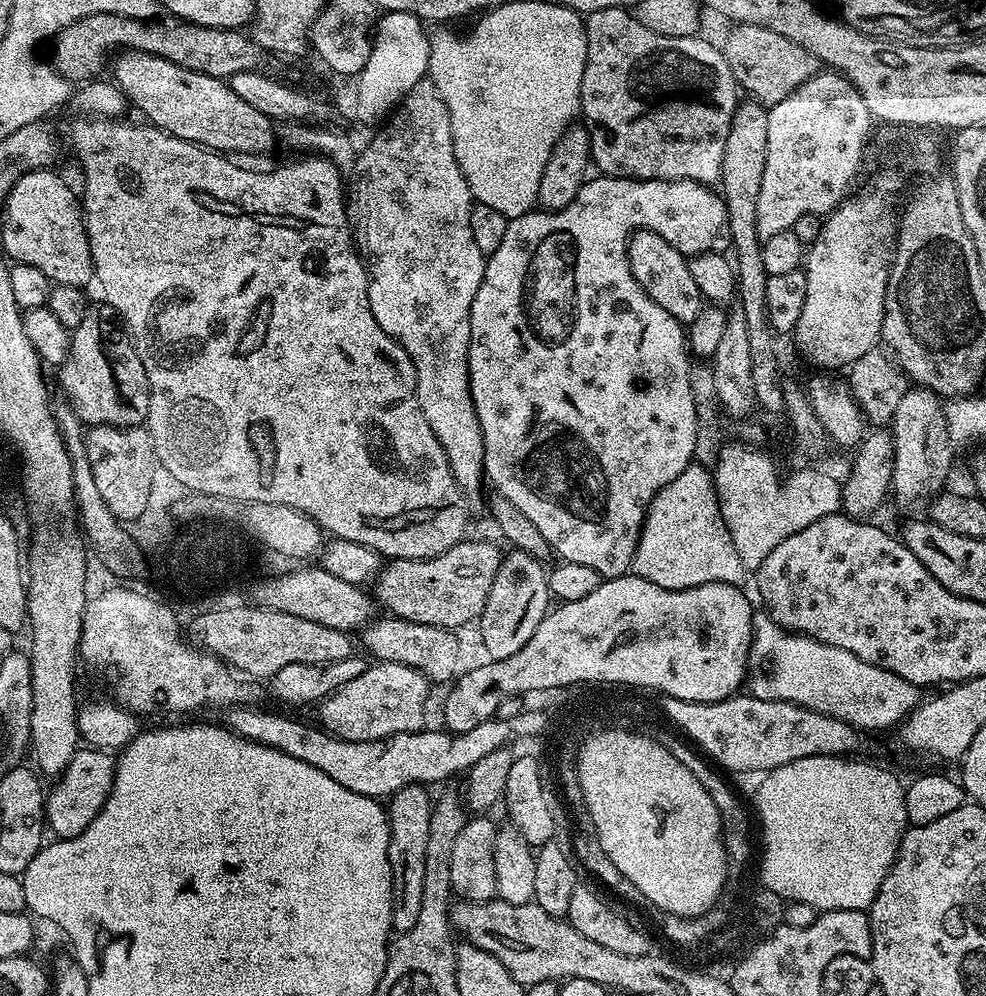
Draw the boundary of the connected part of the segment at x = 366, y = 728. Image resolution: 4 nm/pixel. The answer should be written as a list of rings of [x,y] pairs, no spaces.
[[[373,663],[365,667],[358,678],[338,686],[338,690],[320,701],[319,727],[340,740],[350,742],[374,742],[403,732],[419,732],[425,727],[424,711],[428,708],[428,687],[428,677],[410,666]]]

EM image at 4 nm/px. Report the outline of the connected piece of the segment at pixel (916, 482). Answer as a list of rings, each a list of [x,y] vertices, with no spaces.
[[[909,387],[906,398],[894,410],[890,431],[894,438],[894,470],[891,491],[904,504],[915,500],[931,501],[945,491],[948,475],[952,472],[954,445],[944,413],[945,401],[929,388]]]

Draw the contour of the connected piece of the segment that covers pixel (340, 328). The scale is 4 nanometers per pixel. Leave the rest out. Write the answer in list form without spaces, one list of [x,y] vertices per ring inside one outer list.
[[[80,118],[72,124],[68,132],[68,140],[72,143],[72,152],[84,171],[84,192],[82,191],[82,211],[84,213],[84,225],[92,251],[92,270],[95,283],[100,283],[100,292],[104,295],[103,303],[122,321],[127,335],[136,346],[136,353],[146,370],[148,379],[148,418],[146,431],[152,440],[156,451],[156,459],[159,467],[164,468],[186,488],[189,493],[202,495],[222,495],[224,498],[249,499],[256,503],[278,503],[282,506],[292,507],[304,515],[308,515],[319,528],[323,529],[329,537],[337,540],[349,540],[358,542],[362,546],[370,546],[370,550],[379,552],[381,557],[393,560],[428,560],[432,556],[441,556],[450,546],[459,544],[465,539],[464,527],[468,524],[468,508],[466,497],[461,492],[458,482],[454,482],[454,474],[450,470],[450,462],[446,458],[446,450],[442,450],[442,442],[434,438],[434,430],[430,430],[430,422],[426,414],[422,414],[422,406],[418,406],[418,394],[416,393],[416,371],[412,365],[412,359],[406,354],[404,347],[397,342],[382,326],[378,326],[378,318],[374,318],[374,310],[370,310],[370,298],[368,297],[369,269],[360,261],[356,248],[352,245],[353,233],[350,231],[350,212],[346,207],[346,184],[340,181],[342,172],[328,159],[320,155],[304,154],[301,160],[288,160],[269,172],[251,172],[240,164],[235,164],[235,159],[227,155],[213,152],[211,148],[202,148],[199,144],[191,144],[189,140],[183,140],[163,132],[161,128],[153,128],[147,122],[140,124],[120,124],[119,119],[112,118]]]

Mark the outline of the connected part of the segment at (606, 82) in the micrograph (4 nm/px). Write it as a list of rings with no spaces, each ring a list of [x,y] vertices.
[[[607,8],[606,10],[598,10],[597,12],[587,13],[584,21],[584,29],[586,30],[586,42],[588,49],[586,50],[586,70],[582,70],[582,86],[580,87],[580,112],[582,113],[583,123],[588,129],[588,137],[592,143],[592,158],[591,163],[596,164],[601,173],[606,176],[625,176],[631,180],[697,180],[699,184],[715,185],[720,179],[720,171],[722,170],[722,160],[726,154],[726,138],[730,131],[731,119],[734,118],[735,110],[738,105],[738,85],[734,74],[730,70],[730,66],[726,62],[723,51],[719,47],[716,48],[708,40],[700,40],[699,35],[687,36],[686,38],[670,38],[666,34],[654,34],[654,30],[646,30],[646,26],[642,26],[642,22],[636,20],[635,15],[627,8]]]

